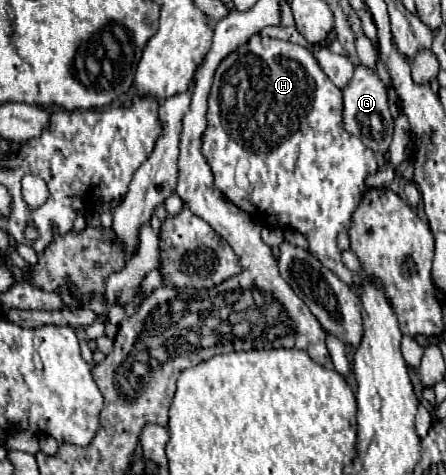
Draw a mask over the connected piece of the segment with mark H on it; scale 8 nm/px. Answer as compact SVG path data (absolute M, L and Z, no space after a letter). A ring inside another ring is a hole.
M254 35L218 65L212 95L208 97L204 157L212 167L216 187L234 205L252 215L262 227L300 231L310 245L310 253L354 289L356 275L342 263L336 237L350 229L352 213L366 191L366 177L376 173L378 167L374 153L358 137L346 133L342 125L342 91L326 77L310 49Z

